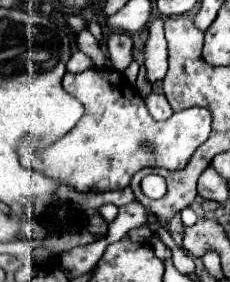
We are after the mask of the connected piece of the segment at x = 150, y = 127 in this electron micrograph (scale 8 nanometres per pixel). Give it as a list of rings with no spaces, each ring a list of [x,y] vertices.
[[[86,69],[82,73],[66,73],[64,89],[84,105],[84,115],[56,145],[44,151],[32,151],[32,139],[20,145],[20,161],[24,167],[36,169],[46,177],[70,185],[76,191],[116,191],[128,187],[132,175],[144,167],[182,169],[192,153],[208,139],[212,115],[202,107],[174,113],[166,121],[154,121],[138,91],[120,81],[116,69]]]

